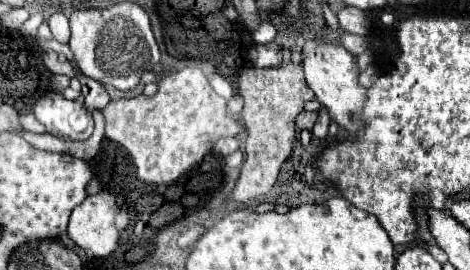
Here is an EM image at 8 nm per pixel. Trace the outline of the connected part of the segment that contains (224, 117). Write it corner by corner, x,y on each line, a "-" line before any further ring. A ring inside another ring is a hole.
183,68
165,76
155,96
111,100
101,110
107,120
105,136
129,152
141,182
171,184
195,162
203,160
221,136
237,136
241,132
241,124
227,110
227,100
235,94
229,80
215,74
210,82
213,88
199,68

